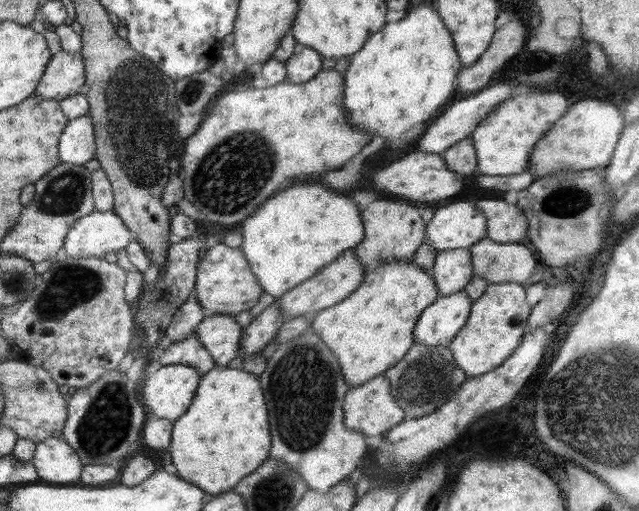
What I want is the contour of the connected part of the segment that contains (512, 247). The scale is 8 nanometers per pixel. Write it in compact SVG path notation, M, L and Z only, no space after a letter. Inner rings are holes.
M484 238L469 248L474 275L489 283L524 284L532 278L539 263L530 249L520 243L496 243Z

